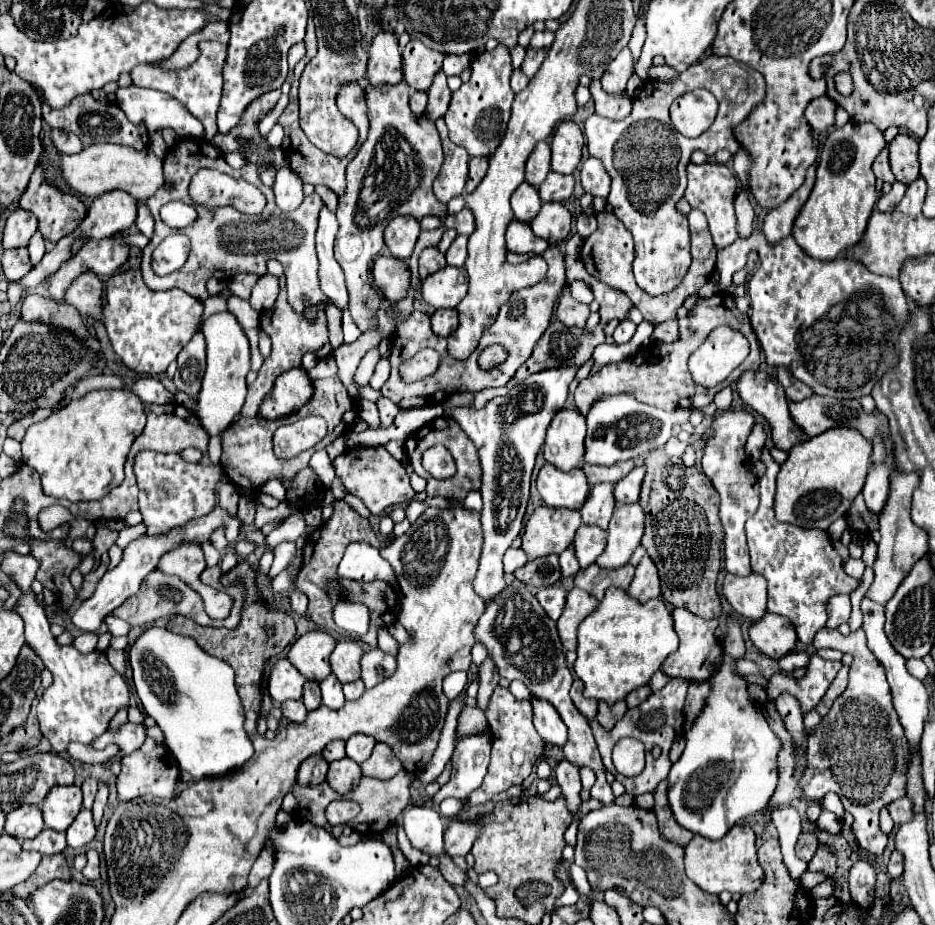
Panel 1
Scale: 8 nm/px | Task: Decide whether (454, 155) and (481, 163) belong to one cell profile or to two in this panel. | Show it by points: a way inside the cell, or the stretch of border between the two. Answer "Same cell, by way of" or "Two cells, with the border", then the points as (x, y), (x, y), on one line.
Two cells, with the border (464, 193), (468, 178), (468, 163), (470, 157)

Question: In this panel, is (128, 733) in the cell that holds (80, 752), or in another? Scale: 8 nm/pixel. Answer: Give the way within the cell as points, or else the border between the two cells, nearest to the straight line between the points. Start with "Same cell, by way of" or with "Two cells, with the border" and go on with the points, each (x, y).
Two cells, with the border (88, 745), (91, 748), (102, 750), (103, 748), (106, 748), (109, 744), (114, 743), (114, 745), (118, 746), (121, 755)

